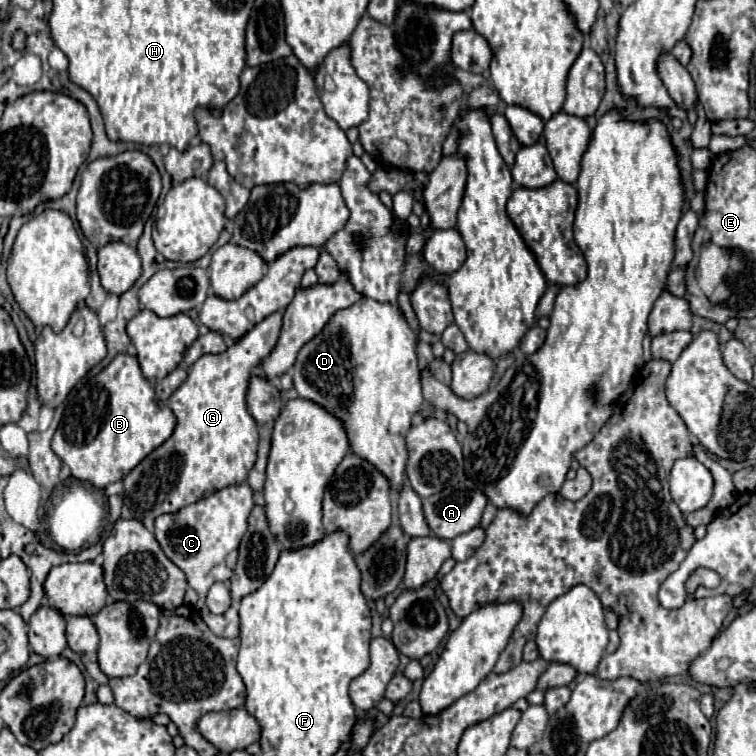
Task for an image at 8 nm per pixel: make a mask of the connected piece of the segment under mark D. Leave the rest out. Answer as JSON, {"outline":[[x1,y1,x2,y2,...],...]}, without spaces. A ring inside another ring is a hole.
{"outline":[[361,298,353,306,339,310,319,336,307,342,297,356,297,362,291,370,293,386,303,400,313,400,321,404,329,414,341,420,351,452,369,460,391,484,391,492,397,494,407,484,405,480,405,436,411,428,413,416,423,406,421,390,421,372,417,368,417,334,409,328,403,314,395,304,381,304,371,298]]}

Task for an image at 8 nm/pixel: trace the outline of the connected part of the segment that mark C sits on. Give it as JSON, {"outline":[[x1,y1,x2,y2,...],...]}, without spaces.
{"outline":[[243,482,239,486,217,490,211,496,185,506,177,514,165,514,155,520,155,538,161,544,165,556,169,556,169,560,185,572,187,584,199,592,199,604,195,604,197,608,205,604,203,598,211,584,225,582,233,576,233,568,237,564,237,548,241,536,245,534,249,512,255,506,253,498,253,488]]}

